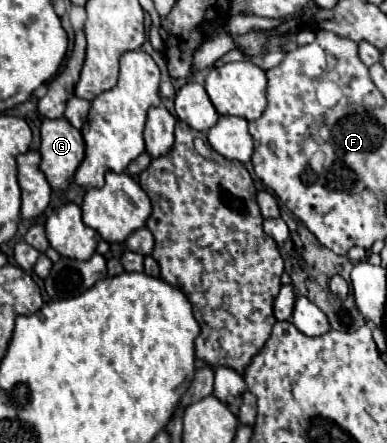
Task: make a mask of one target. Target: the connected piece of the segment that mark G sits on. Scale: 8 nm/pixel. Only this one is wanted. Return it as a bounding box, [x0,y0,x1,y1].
[41,118,85,190]

